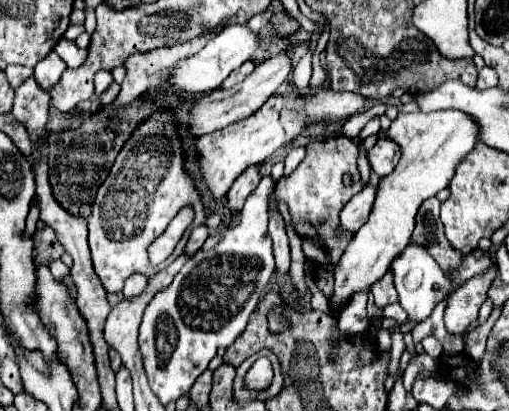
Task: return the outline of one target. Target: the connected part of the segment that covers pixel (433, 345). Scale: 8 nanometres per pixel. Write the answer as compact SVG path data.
M426 337L426 339L422 341L422 345L424 345L424 353L428 353L432 359L438 359L438 357L440 357L442 345L440 345L440 341L438 341L436 337Z

